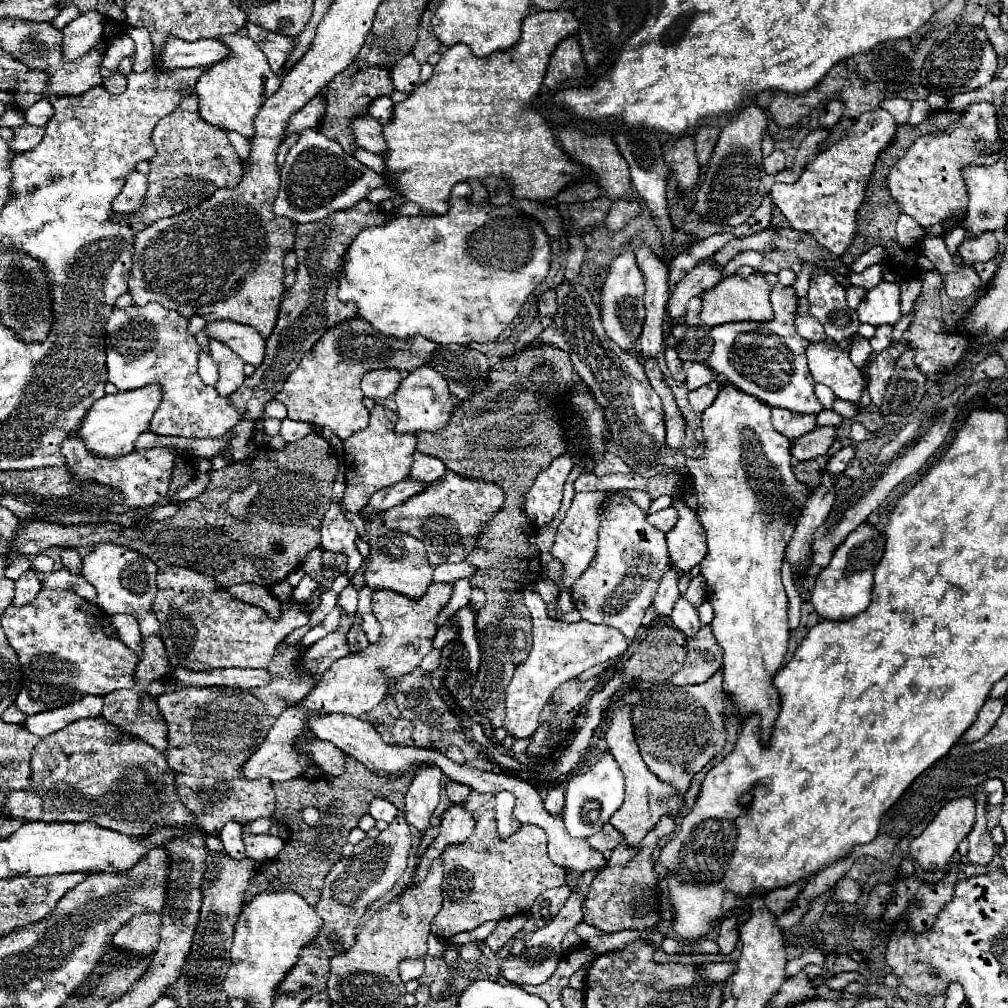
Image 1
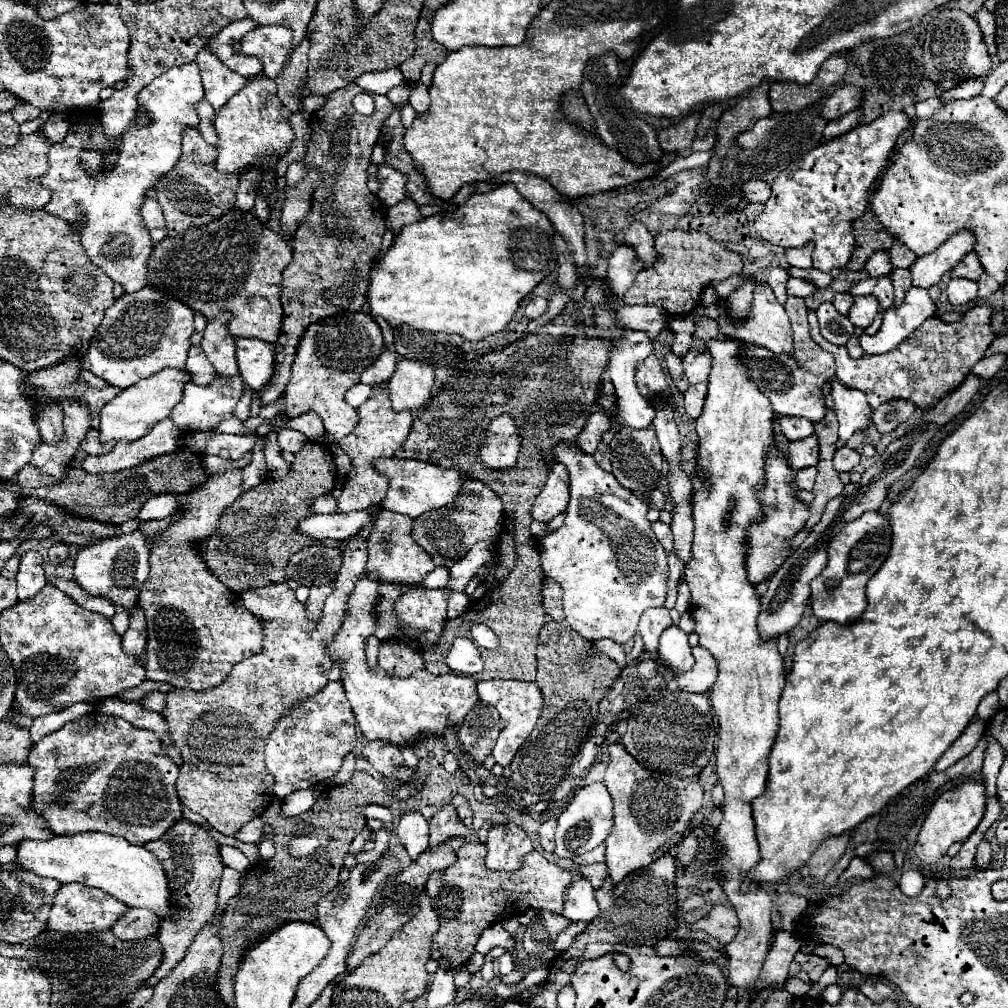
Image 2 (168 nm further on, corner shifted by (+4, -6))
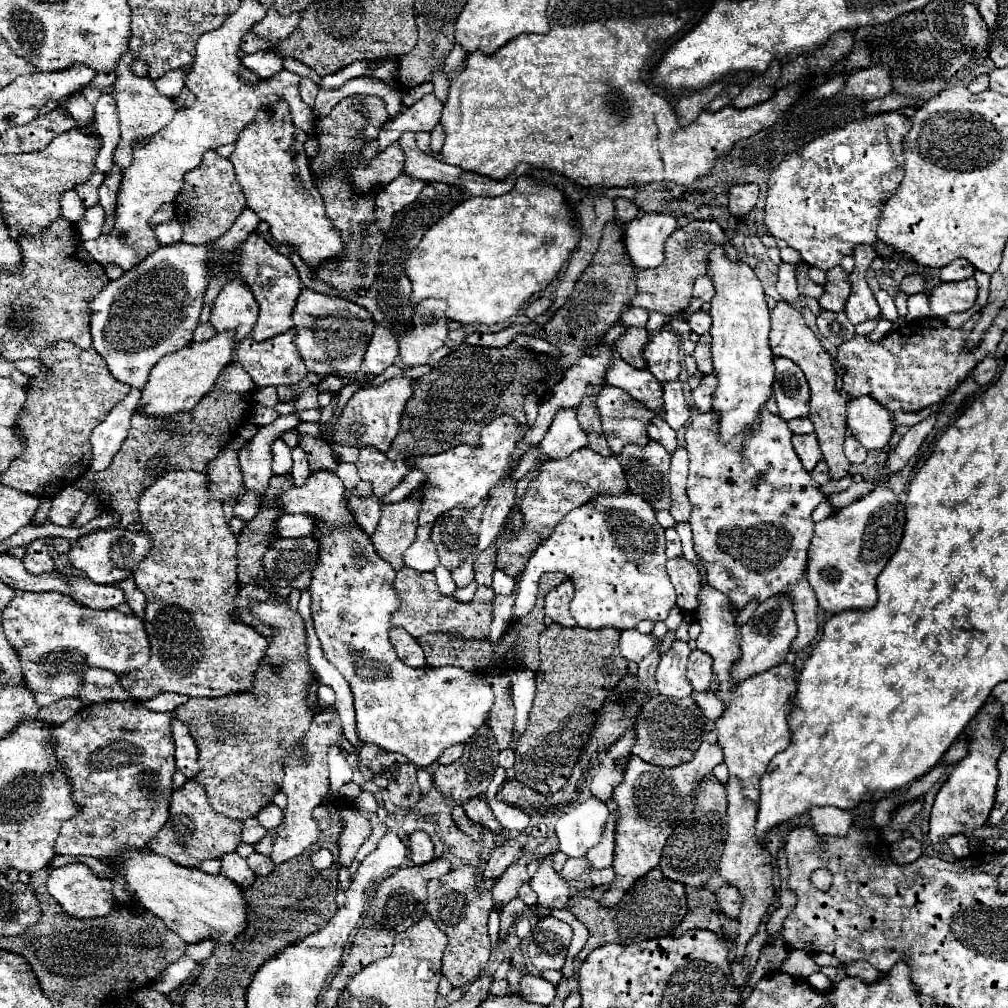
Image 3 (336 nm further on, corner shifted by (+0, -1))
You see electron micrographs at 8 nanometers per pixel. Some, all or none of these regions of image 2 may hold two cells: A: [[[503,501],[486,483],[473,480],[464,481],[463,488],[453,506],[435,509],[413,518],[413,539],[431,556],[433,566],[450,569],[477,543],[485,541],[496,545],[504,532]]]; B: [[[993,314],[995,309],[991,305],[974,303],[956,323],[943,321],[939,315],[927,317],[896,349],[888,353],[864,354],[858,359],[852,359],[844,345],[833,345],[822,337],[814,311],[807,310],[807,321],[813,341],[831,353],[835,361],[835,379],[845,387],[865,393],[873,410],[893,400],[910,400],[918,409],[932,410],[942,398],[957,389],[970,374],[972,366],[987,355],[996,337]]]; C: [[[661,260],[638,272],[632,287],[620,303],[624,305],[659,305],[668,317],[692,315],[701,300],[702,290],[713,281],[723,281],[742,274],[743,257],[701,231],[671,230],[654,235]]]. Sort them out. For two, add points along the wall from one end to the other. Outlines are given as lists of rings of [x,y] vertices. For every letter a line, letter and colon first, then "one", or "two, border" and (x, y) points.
A: one
B: one
C: one

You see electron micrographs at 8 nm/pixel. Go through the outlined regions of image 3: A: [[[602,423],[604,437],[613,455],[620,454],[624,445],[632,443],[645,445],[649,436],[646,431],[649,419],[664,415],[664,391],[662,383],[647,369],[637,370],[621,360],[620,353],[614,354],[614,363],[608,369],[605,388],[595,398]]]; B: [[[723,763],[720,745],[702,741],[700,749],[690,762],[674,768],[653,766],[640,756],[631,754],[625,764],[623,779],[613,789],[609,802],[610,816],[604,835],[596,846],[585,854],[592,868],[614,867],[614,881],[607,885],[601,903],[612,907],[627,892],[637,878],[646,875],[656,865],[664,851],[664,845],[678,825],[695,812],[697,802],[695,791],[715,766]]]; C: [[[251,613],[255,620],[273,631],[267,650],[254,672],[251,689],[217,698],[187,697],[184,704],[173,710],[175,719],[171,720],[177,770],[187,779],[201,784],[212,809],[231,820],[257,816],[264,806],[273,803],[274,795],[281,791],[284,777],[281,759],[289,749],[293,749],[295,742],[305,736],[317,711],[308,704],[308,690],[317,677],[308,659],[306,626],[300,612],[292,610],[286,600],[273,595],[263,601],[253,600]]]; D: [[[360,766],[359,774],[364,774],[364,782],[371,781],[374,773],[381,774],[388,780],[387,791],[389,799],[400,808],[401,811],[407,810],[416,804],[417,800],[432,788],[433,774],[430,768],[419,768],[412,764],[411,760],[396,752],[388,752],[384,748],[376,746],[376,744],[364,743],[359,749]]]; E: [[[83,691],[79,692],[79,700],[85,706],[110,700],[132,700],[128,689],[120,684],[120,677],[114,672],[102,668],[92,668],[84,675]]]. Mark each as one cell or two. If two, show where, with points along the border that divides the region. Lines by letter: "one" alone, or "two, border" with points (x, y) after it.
A: two, border (606, 385), (611, 384), (621, 387), (655, 414)
B: two, border (611, 802), (615, 806), (612, 864)
C: two, border (175, 719), (178, 719), (187, 728), (196, 746), (198, 770), (190, 778)
D: two, border (418, 767), (415, 770), (415, 778), (421, 795)
E: one

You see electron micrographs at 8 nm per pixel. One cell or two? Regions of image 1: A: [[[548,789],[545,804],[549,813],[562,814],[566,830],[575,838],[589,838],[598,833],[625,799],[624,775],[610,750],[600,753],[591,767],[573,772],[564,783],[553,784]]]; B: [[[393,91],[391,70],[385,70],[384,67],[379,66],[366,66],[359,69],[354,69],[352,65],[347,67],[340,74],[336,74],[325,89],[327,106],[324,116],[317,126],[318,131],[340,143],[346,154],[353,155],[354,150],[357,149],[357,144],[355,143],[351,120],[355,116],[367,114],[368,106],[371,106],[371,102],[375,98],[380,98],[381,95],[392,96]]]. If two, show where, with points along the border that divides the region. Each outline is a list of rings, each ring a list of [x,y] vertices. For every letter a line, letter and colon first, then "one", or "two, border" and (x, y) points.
A: two, border (564, 783), (564, 804), (561, 813)
B: one

